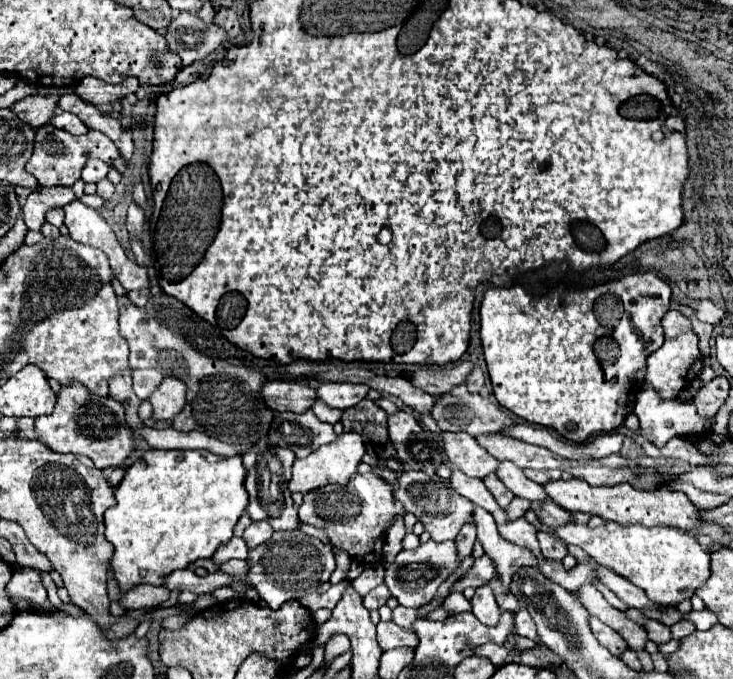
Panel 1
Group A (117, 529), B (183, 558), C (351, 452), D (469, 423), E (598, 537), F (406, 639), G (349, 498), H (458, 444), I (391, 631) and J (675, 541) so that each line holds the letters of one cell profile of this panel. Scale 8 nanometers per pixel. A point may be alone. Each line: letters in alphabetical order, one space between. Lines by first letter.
A B
C
D
E J
F I
G
H

